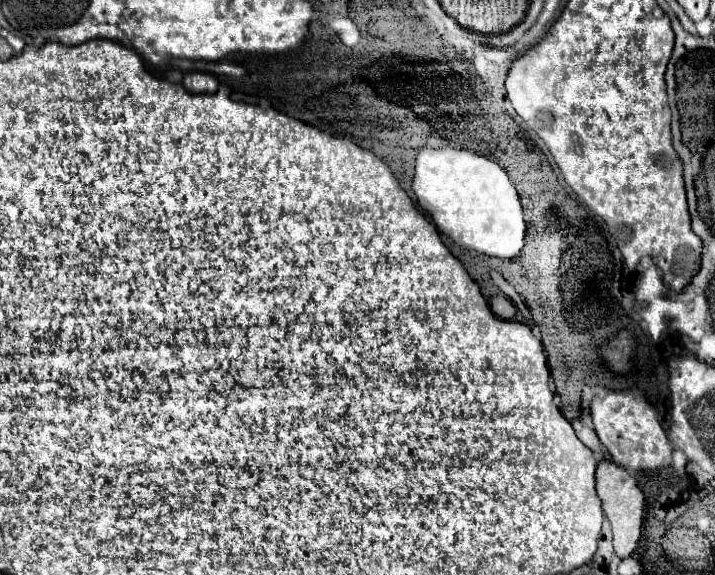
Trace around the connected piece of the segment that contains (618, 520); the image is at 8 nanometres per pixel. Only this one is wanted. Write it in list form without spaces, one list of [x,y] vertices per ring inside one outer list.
[[[608,458],[600,460],[596,466],[596,492],[602,500],[604,514],[608,516],[614,532],[614,552],[618,558],[628,558],[640,540],[642,520],[644,520],[644,494],[636,486],[636,480],[628,474],[624,466],[616,466]]]

